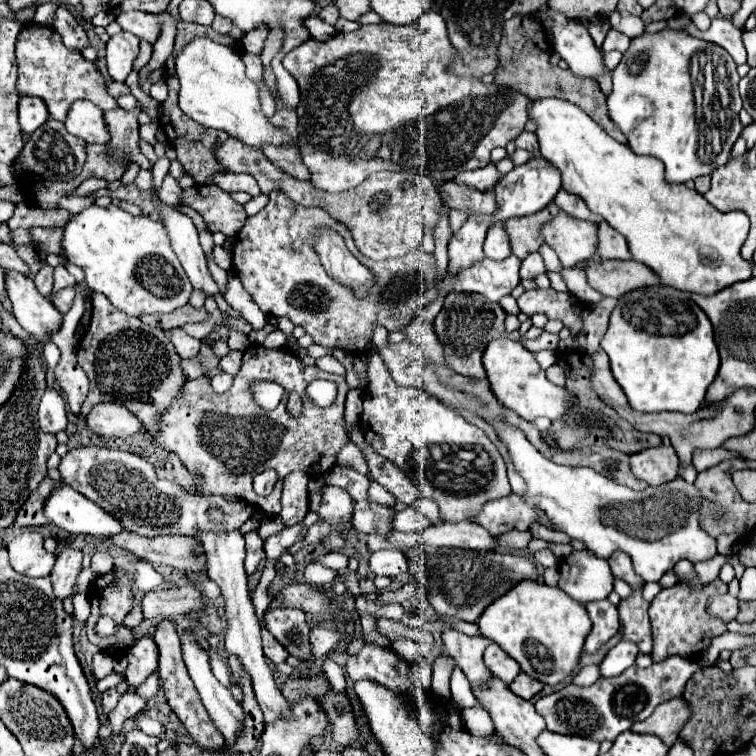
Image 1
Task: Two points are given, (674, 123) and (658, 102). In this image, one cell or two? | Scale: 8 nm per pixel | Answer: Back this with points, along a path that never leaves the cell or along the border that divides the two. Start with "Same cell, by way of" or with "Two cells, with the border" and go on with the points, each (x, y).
Same cell, by way of (676, 122), (671, 111)

